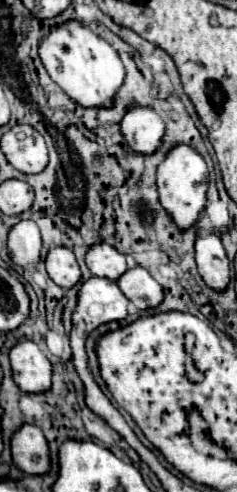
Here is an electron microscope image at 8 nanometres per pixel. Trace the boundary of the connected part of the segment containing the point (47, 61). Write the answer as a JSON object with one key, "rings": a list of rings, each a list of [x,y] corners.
{"rings":[[[78,20],[50,28],[38,46],[38,54],[50,78],[80,106],[110,106],[124,80],[124,66],[116,50]]]}

